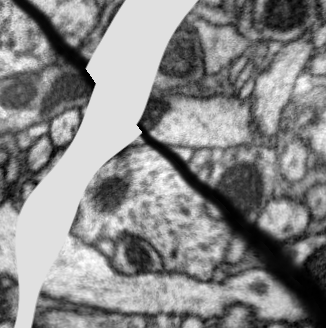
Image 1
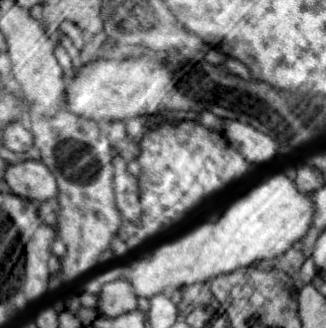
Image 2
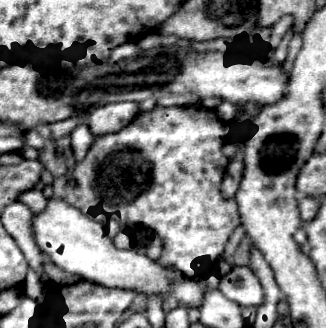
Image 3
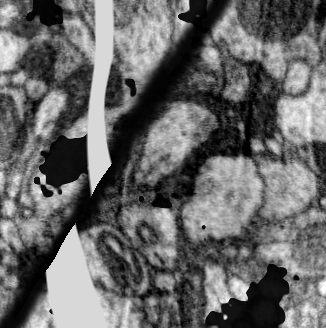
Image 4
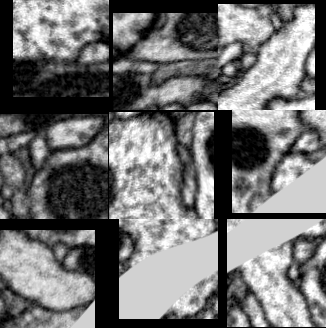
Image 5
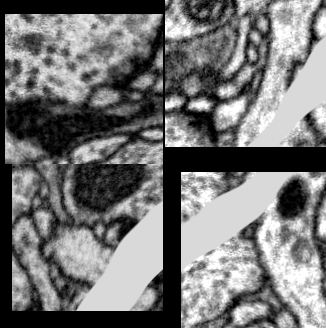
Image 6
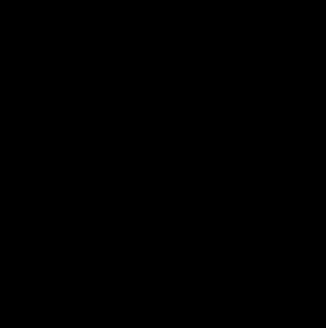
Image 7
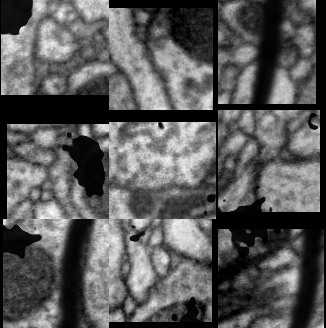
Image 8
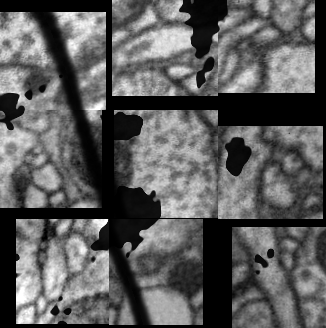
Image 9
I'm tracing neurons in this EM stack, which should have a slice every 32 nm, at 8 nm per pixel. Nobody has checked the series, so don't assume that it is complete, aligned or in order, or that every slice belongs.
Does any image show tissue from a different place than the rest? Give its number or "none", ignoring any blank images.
4

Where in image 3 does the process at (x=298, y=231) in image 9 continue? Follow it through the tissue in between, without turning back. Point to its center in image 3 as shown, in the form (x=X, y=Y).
(x=309, y=208)

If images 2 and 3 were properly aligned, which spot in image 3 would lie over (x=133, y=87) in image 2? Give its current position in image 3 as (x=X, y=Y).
(x=225, y=75)

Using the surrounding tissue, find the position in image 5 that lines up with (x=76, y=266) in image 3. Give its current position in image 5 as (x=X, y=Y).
(x=27, y=292)

